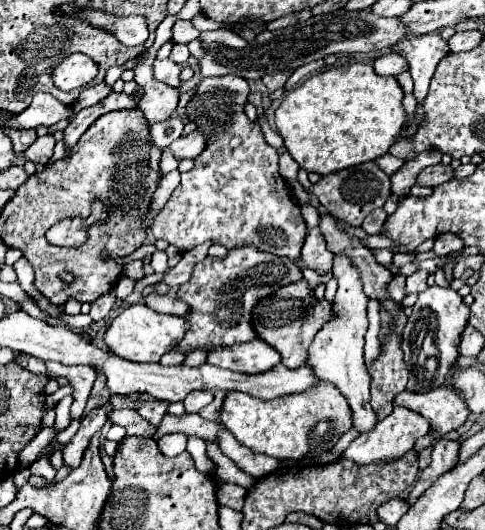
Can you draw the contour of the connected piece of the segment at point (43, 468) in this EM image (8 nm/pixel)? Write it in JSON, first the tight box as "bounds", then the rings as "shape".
{"bounds":[32,457,56,479],"shape":[[[40,457],[40,459],[36,459],[36,461],[32,463],[32,475],[42,475],[42,477],[46,477],[46,479],[54,479],[56,469],[52,467],[52,463],[50,463],[48,457]]]}

